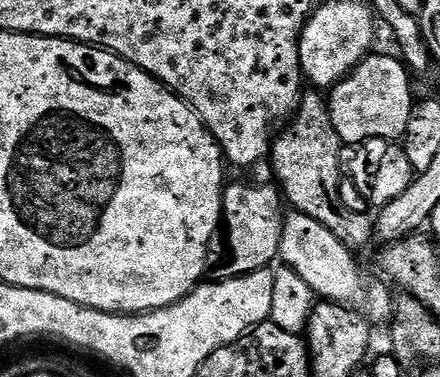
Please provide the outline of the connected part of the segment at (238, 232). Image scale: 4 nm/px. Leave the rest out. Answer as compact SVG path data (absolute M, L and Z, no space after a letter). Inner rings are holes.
M231 184L225 188L225 232L231 247L231 261L226 275L248 276L257 270L274 265L283 244L284 209L279 209L281 192L271 184ZM272 184L272 185L271 185Z

